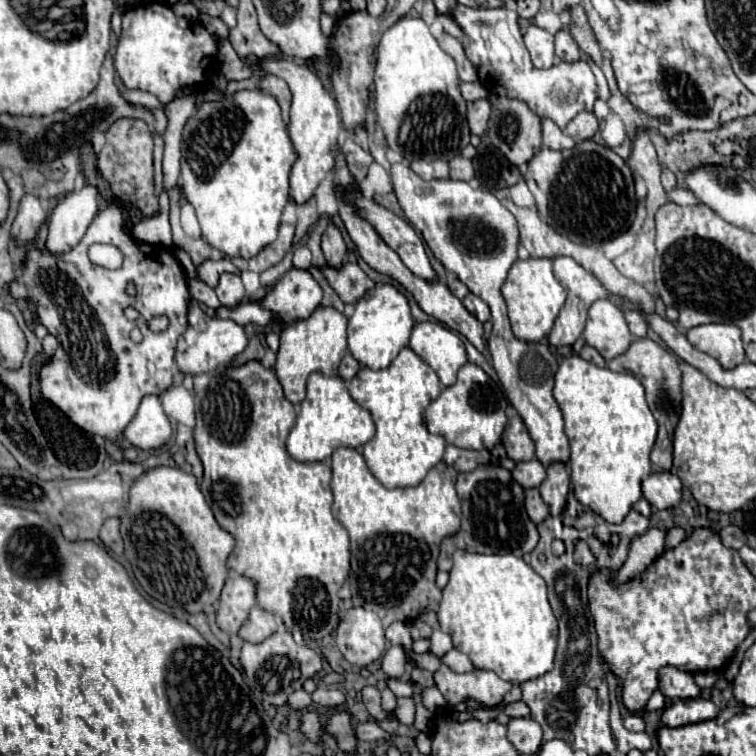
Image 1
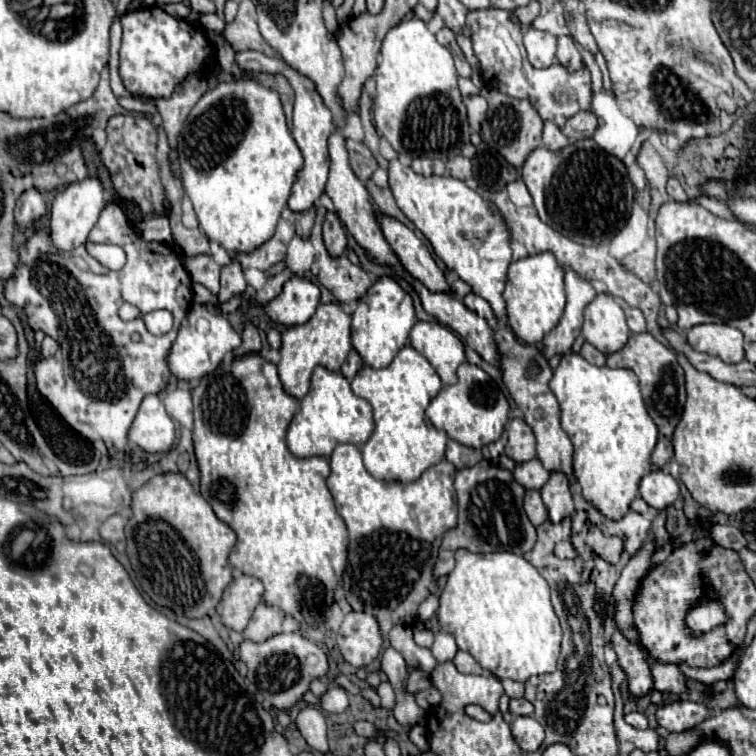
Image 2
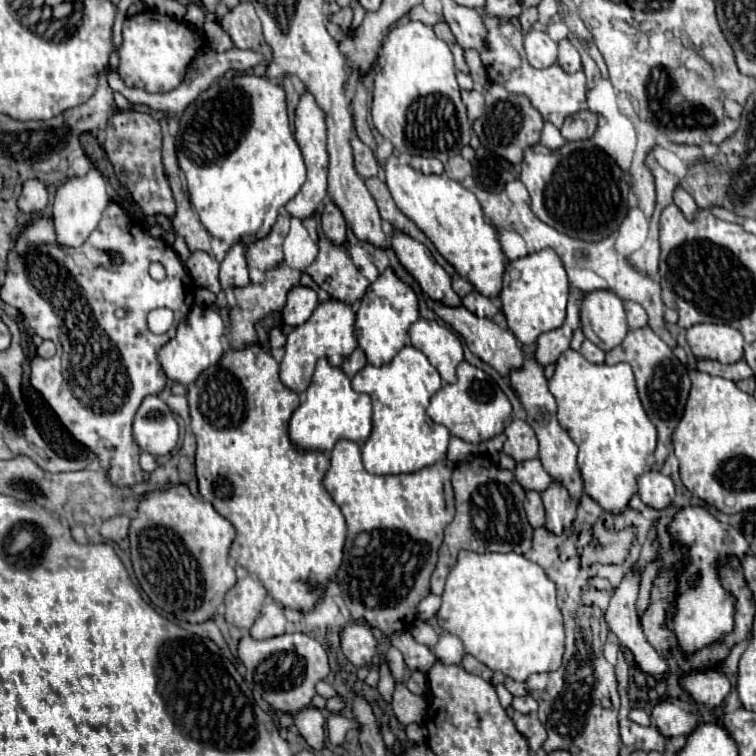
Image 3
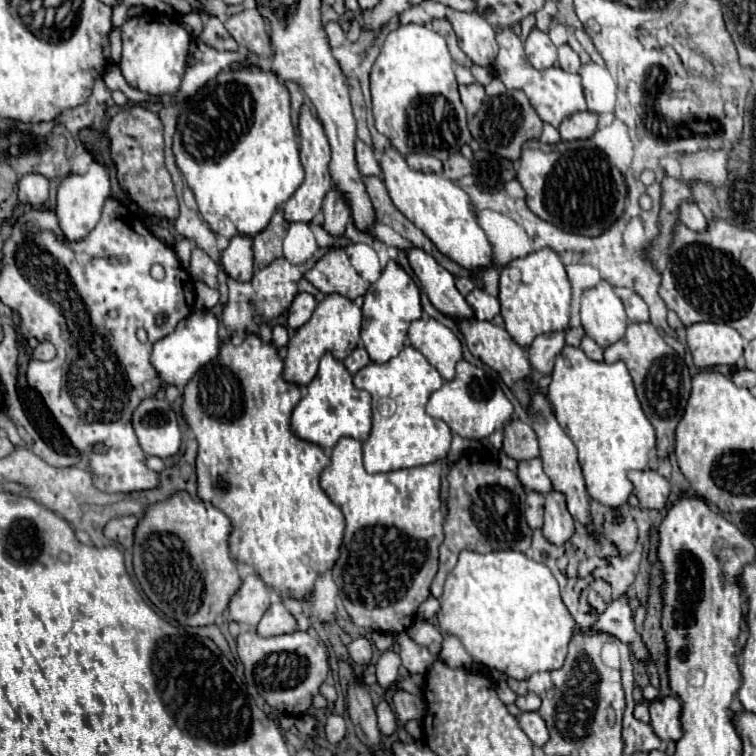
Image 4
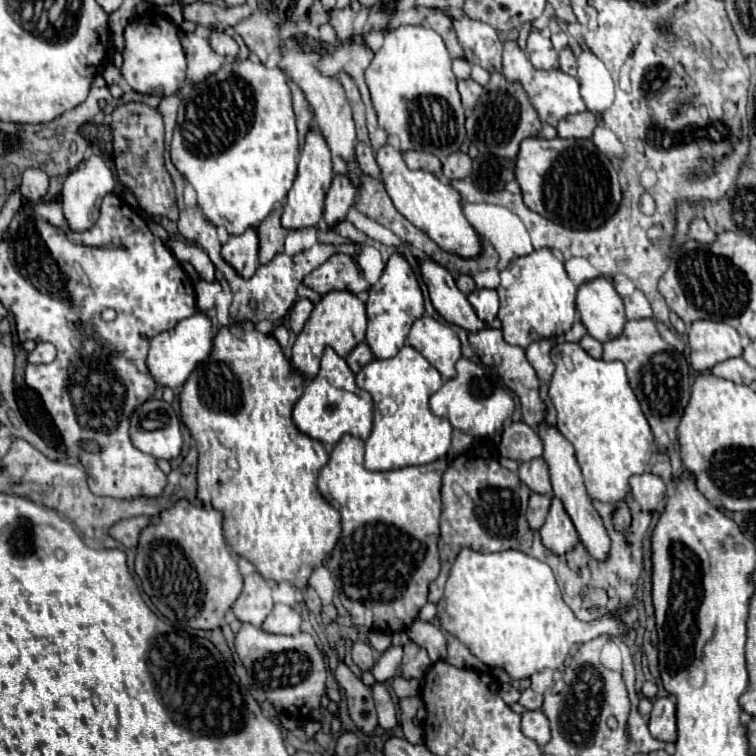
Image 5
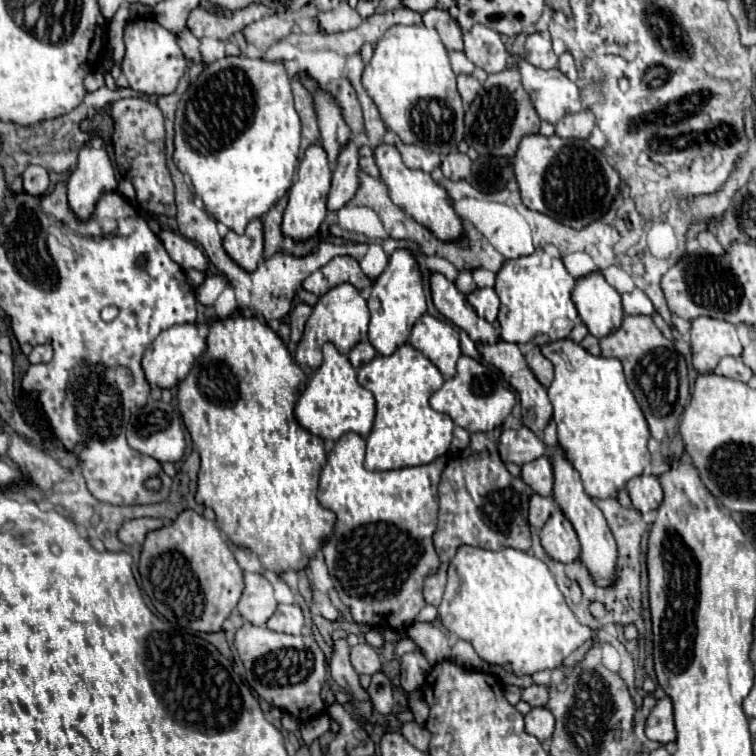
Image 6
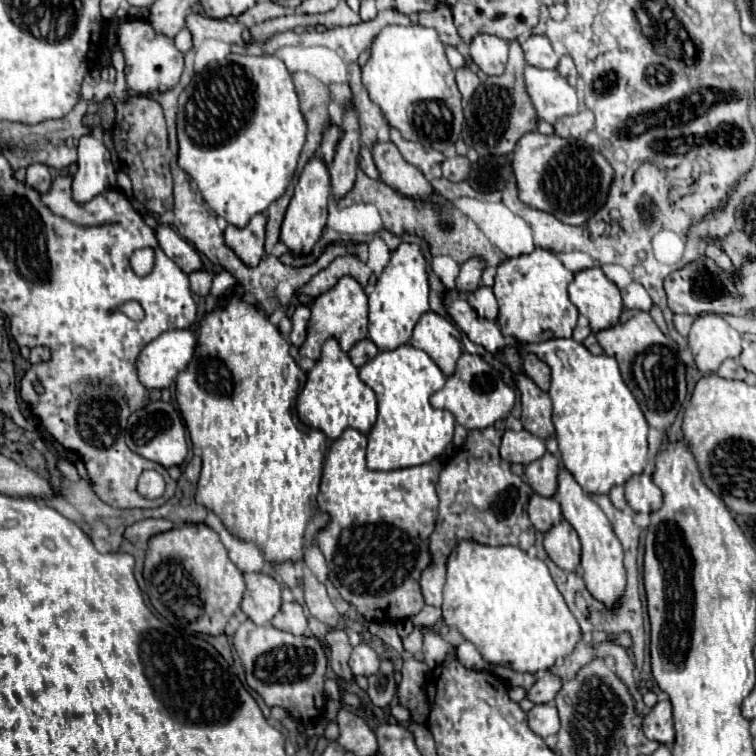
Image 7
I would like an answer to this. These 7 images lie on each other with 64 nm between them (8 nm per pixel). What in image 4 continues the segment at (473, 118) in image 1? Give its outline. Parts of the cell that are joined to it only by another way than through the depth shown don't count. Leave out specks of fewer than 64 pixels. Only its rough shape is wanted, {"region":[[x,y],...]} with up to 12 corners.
{"region":[[478,84],[460,86],[462,104],[474,116],[484,98]]}

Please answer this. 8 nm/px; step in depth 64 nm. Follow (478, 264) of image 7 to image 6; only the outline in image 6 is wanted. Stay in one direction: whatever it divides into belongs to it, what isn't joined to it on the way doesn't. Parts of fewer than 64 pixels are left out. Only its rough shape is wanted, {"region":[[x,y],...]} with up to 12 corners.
{"region":[[462,270],[456,278],[456,288],[462,294],[476,290],[472,270]]}

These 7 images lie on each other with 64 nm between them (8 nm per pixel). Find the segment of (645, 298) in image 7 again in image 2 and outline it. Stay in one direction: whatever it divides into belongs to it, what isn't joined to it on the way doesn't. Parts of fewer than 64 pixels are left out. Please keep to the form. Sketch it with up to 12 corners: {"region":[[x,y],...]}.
{"region":[[626,308],[626,320],[634,334],[646,332],[640,308]]}

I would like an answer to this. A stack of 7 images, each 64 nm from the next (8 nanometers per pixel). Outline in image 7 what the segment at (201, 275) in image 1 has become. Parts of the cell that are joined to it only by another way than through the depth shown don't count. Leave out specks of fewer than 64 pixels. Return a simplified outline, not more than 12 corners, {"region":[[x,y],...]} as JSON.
{"region":[[156,228],[158,246],[190,274],[202,268],[202,258],[174,228]]}

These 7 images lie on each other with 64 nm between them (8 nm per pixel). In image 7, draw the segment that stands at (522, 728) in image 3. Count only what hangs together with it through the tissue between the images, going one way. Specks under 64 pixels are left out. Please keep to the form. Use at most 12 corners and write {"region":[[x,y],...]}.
{"region":[[554,704],[528,712],[528,726],[538,736],[558,734],[560,716]]}

